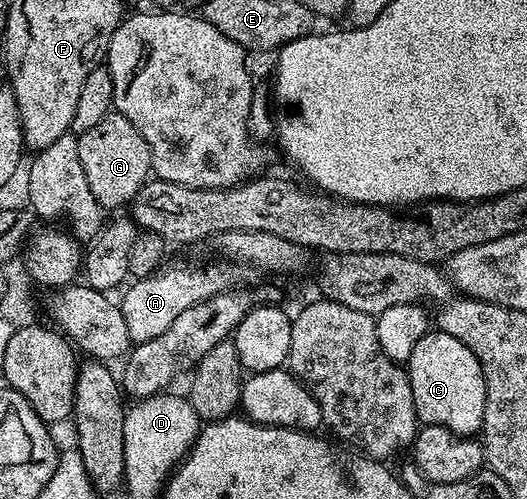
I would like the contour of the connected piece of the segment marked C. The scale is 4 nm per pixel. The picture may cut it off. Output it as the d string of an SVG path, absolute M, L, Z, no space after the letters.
M427 330L410 354L408 374L412 401L419 420L426 425L440 425L454 435L474 437L482 430L486 408L486 378L476 361L476 353L448 333Z

